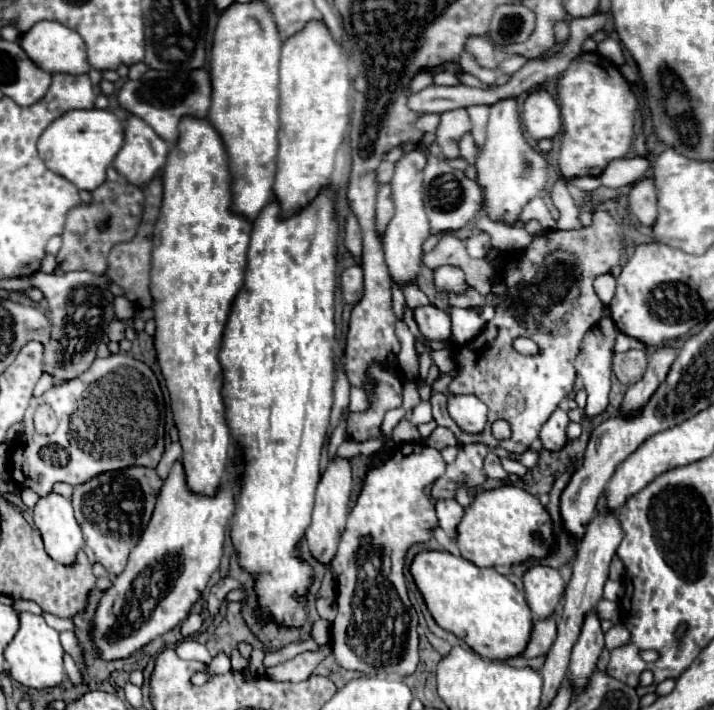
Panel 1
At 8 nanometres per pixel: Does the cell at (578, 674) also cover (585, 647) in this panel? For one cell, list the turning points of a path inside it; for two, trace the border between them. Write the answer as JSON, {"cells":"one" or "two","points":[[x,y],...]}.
{"cells":"one","points":[[580,660]]}

